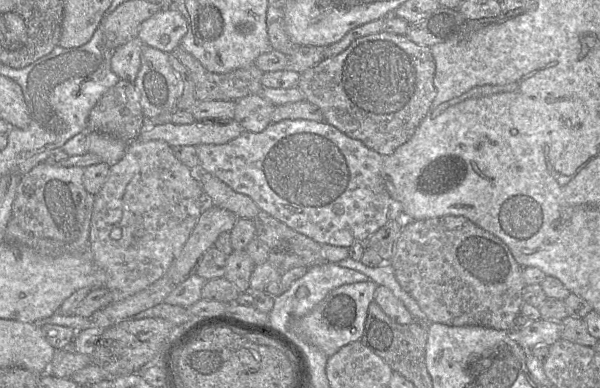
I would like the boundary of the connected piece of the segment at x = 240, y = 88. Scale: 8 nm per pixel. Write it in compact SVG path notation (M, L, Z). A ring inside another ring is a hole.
M179 44L172 53L190 71L197 101L233 100L257 94L262 89L262 72L256 65L233 70L228 73L212 73Z

